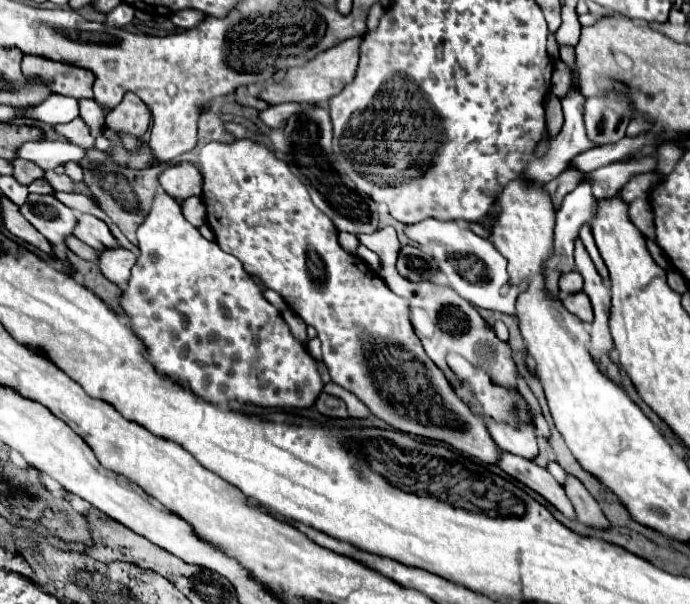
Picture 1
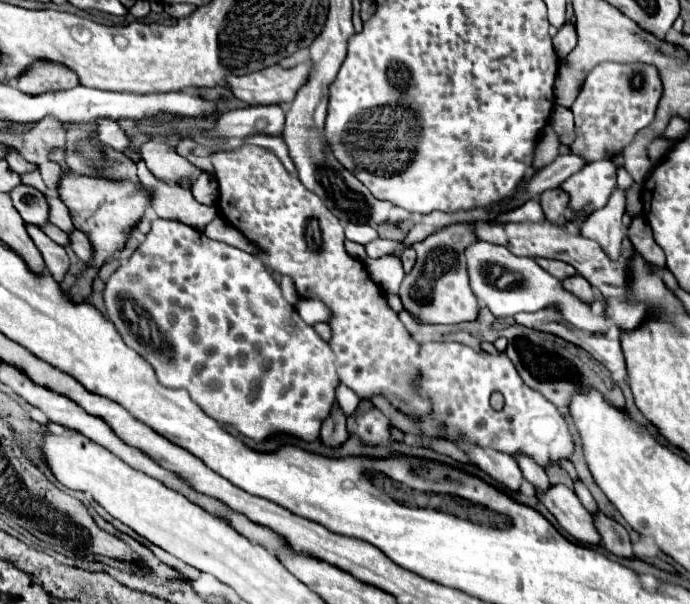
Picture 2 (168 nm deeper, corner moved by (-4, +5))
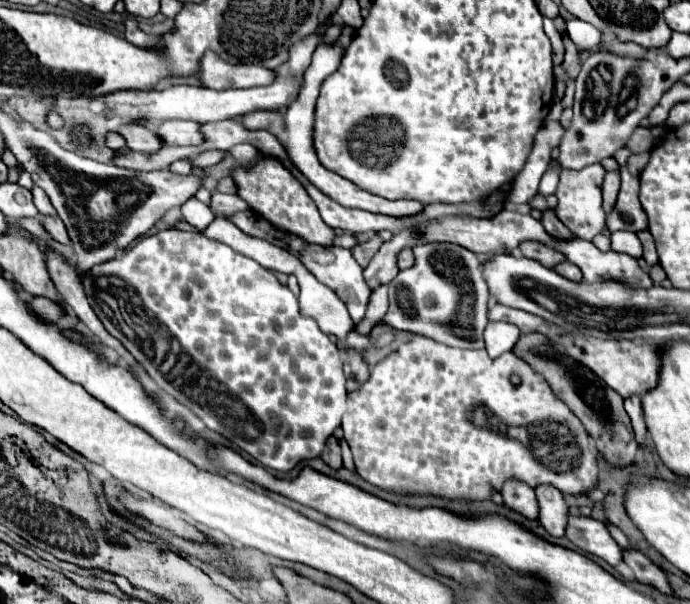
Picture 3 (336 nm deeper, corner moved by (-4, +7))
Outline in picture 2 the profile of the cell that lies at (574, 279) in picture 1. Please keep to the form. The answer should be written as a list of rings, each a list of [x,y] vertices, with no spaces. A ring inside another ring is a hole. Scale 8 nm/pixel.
[[[538,258],[536,262],[538,262],[542,268],[546,268],[546,272],[550,272],[550,274],[552,274],[554,278],[558,278],[560,282],[578,274],[574,266],[570,266],[570,264],[566,264],[566,262],[560,262],[560,260],[546,260],[546,258]]]

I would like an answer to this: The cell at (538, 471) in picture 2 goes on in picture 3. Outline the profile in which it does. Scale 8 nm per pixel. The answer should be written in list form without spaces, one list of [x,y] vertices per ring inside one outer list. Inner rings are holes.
[[[538,486],[536,498],[540,504],[540,522],[550,536],[564,536],[568,524],[568,504],[552,486]]]

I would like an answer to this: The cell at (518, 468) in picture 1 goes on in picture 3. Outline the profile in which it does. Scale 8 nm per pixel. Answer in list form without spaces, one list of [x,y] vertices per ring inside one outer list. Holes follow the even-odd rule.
[[[572,512],[566,538],[584,552],[606,560],[610,566],[618,566],[618,562],[622,562],[622,548],[610,536],[608,528],[598,520],[582,518]]]

